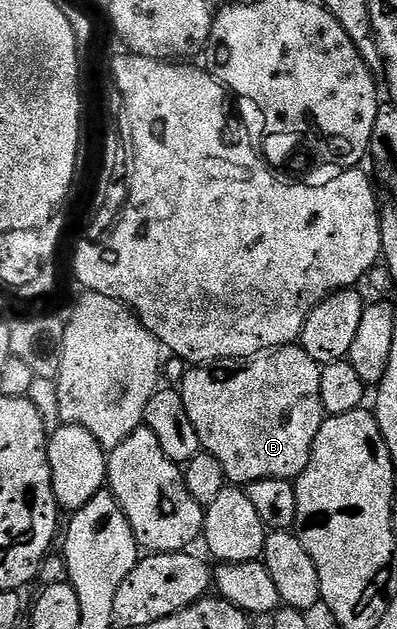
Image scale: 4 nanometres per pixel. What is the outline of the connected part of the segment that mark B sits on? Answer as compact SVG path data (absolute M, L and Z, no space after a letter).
M288 344L284 348L273 348L261 355L251 357L235 366L192 366L187 369L184 380L178 385L178 391L182 402L186 402L186 414L190 414L190 422L194 430L198 430L200 447L208 452L222 465L225 481L232 486L247 486L265 480L266 478L278 478L279 480L295 481L306 470L310 462L310 454L314 446L314 438L318 438L318 430L326 418L322 406L322 394L320 393L320 370L321 365L306 354L306 350L296 344Z

